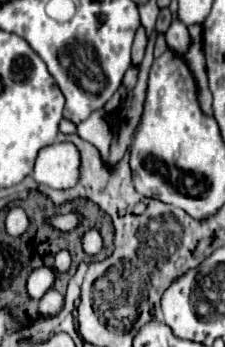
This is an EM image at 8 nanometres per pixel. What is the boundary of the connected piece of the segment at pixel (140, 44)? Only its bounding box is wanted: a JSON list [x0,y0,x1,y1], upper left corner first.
[132,27,146,67]

